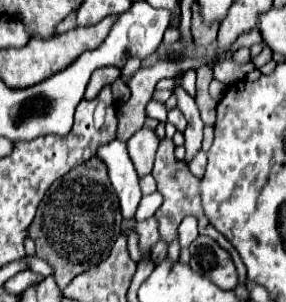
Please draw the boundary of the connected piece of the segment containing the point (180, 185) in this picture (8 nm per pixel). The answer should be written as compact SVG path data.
M161 139L151 175L153 175L155 181L157 181L157 191L163 195L163 203L161 203L161 207L159 207L157 213L155 213L157 223L159 223L159 235L161 235L161 239L169 245L169 243L177 237L177 227L179 227L181 219L183 219L185 215L195 215L197 221L199 221L199 233L201 233L201 235L213 237L215 241L219 241L221 247L225 247L225 249L231 253L231 258L237 269L239 283L245 286L245 281L247 279L245 265L237 251L229 245L229 241L227 241L223 235L219 235L217 229L213 229L213 225L211 225L211 223L207 221L207 217L203 215L201 197L199 197L199 179L189 171L189 167L187 167L185 161L177 161L177 159L175 159L175 145L173 145L171 139Z

